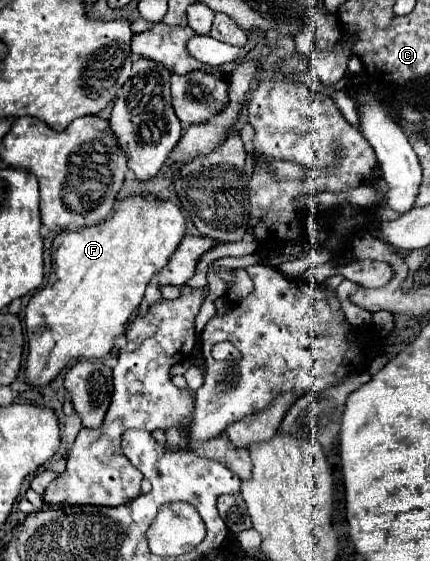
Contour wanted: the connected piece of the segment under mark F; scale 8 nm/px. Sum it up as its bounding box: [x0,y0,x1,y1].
[25,196,185,386]

